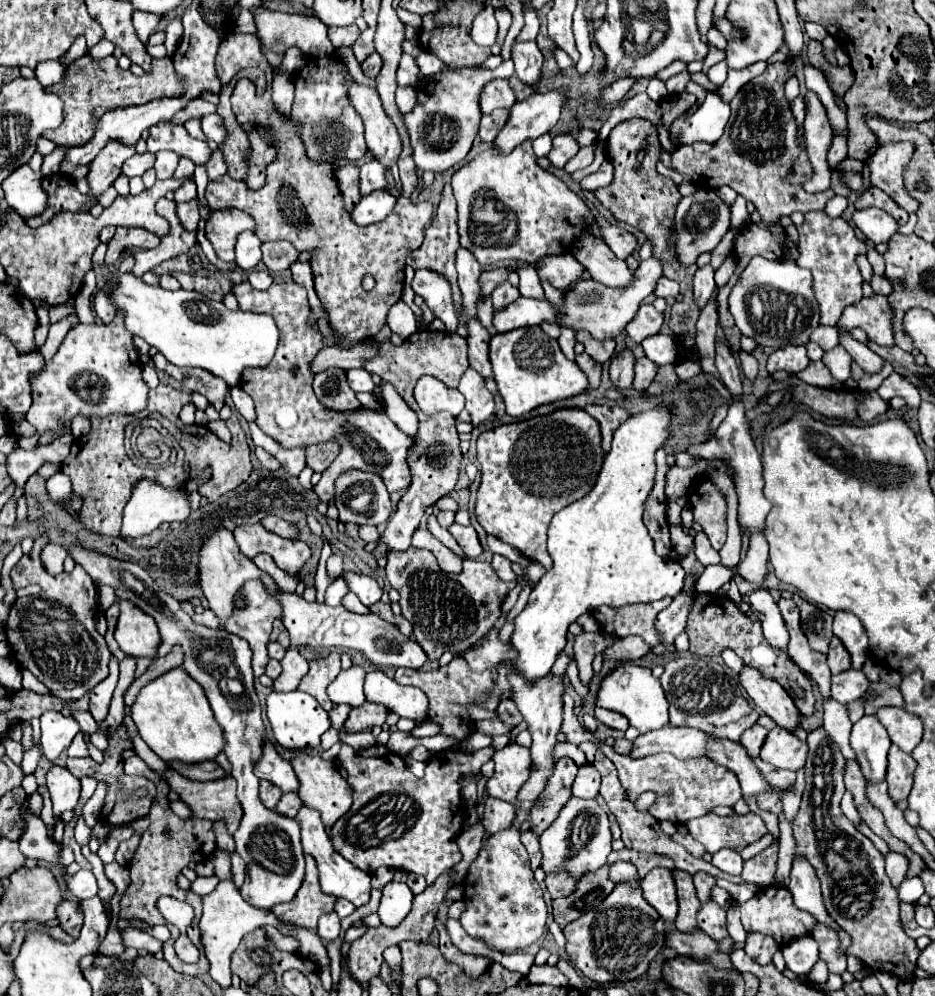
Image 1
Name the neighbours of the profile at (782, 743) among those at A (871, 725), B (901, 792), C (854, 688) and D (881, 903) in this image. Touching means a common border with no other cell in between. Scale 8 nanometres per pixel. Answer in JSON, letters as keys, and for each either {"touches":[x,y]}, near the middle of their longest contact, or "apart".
{"A":"apart","B":"apart","C":"apart","D":{"touches":[806,754]}}

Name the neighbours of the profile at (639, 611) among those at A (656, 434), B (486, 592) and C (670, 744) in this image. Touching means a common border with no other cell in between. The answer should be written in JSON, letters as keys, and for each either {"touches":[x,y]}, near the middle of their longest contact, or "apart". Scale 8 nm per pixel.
{"A":{"touches":[631,603]},"B":"apart","C":"apart"}

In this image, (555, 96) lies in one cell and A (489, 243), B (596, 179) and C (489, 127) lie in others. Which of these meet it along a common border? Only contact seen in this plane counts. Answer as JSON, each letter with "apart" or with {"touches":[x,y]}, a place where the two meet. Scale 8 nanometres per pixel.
{"A":{"touches":[512,149]},"B":"apart","C":{"touches":[503,126]}}

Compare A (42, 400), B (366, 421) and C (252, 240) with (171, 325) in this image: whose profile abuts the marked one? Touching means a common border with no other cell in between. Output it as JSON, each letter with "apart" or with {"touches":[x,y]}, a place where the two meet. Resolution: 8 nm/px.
{"A":{"touches":[124,325]},"B":{"touches":[277,342]},"C":"apart"}

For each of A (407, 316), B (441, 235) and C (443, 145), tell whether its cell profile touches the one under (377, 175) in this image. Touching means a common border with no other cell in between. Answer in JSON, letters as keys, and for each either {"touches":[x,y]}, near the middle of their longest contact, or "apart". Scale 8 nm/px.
{"A":"apart","B":"apart","C":"apart"}

